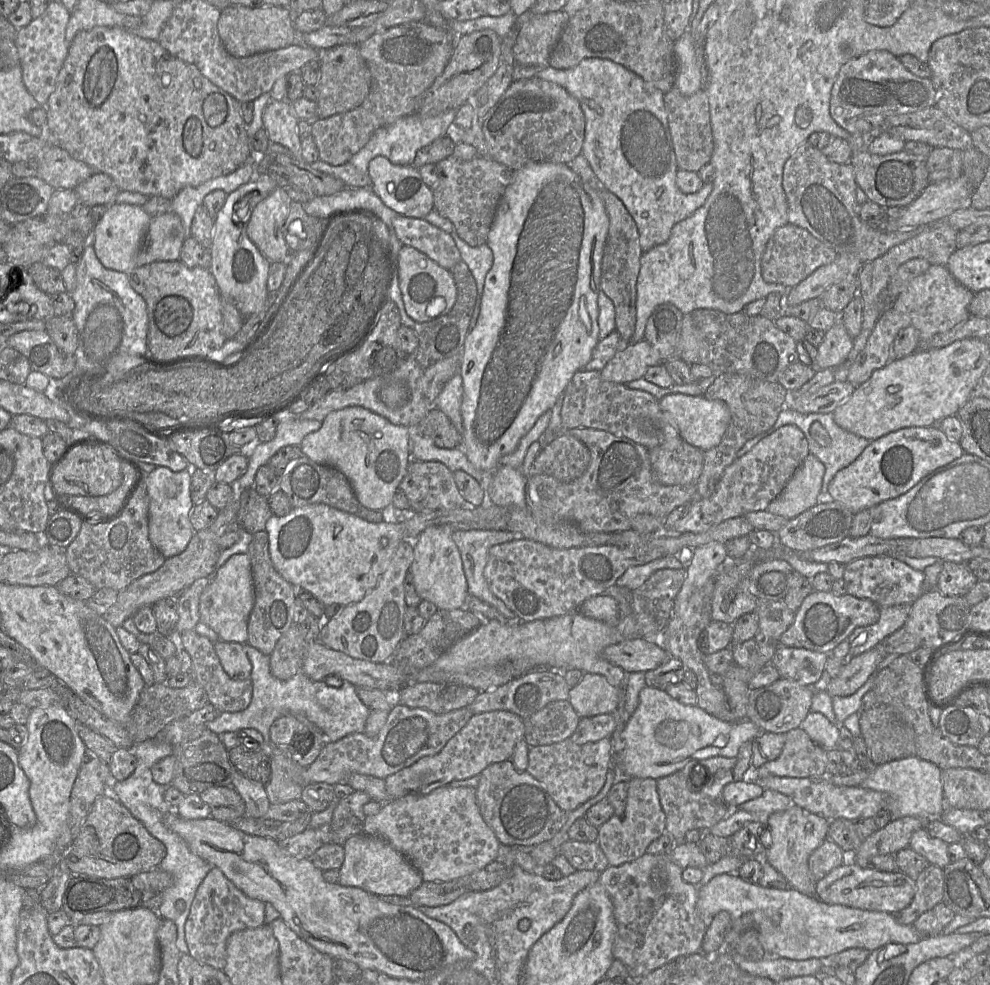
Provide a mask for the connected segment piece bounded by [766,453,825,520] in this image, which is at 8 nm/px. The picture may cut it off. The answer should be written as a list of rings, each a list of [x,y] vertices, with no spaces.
[[[809,453],[766,510],[790,520],[813,507],[821,492],[824,473],[824,464]]]

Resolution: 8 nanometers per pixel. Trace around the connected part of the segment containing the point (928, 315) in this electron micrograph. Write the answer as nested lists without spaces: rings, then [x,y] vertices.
[[[930,265],[925,273],[911,280],[895,303],[880,315],[865,348],[838,377],[845,378],[855,387],[863,384],[875,370],[892,360],[893,341],[900,330],[914,327],[919,332],[920,342],[946,332],[970,317],[968,308],[974,295],[952,276],[947,266]]]

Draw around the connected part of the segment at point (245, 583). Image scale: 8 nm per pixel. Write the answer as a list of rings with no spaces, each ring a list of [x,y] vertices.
[[[248,553],[232,555],[199,598],[199,620],[214,630],[221,641],[242,645],[248,639],[248,619],[254,606],[251,561]]]

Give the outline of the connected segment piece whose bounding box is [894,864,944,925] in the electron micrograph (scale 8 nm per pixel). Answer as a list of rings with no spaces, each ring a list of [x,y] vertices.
[[[929,865],[916,878],[916,893],[905,909],[895,914],[903,925],[912,925],[924,912],[943,902],[944,873],[936,865]]]

